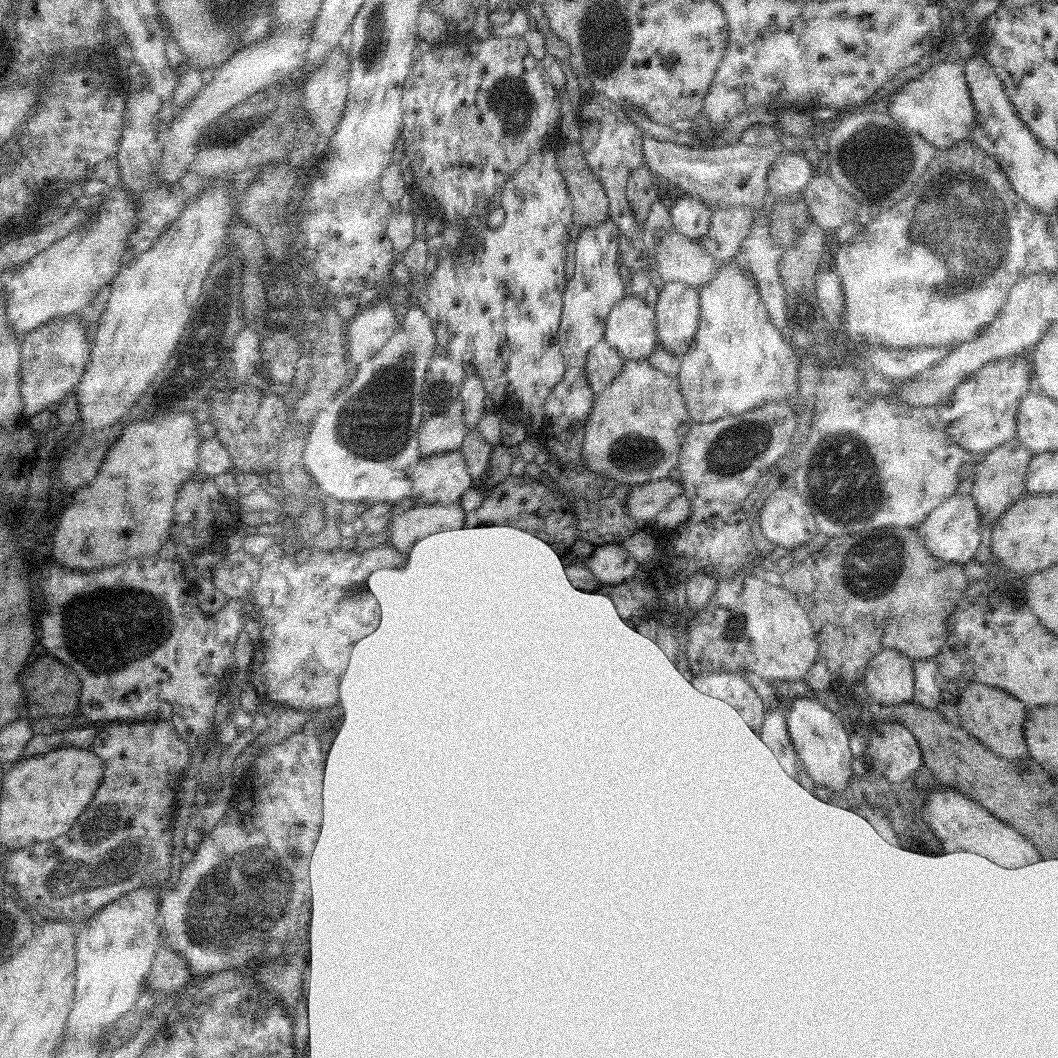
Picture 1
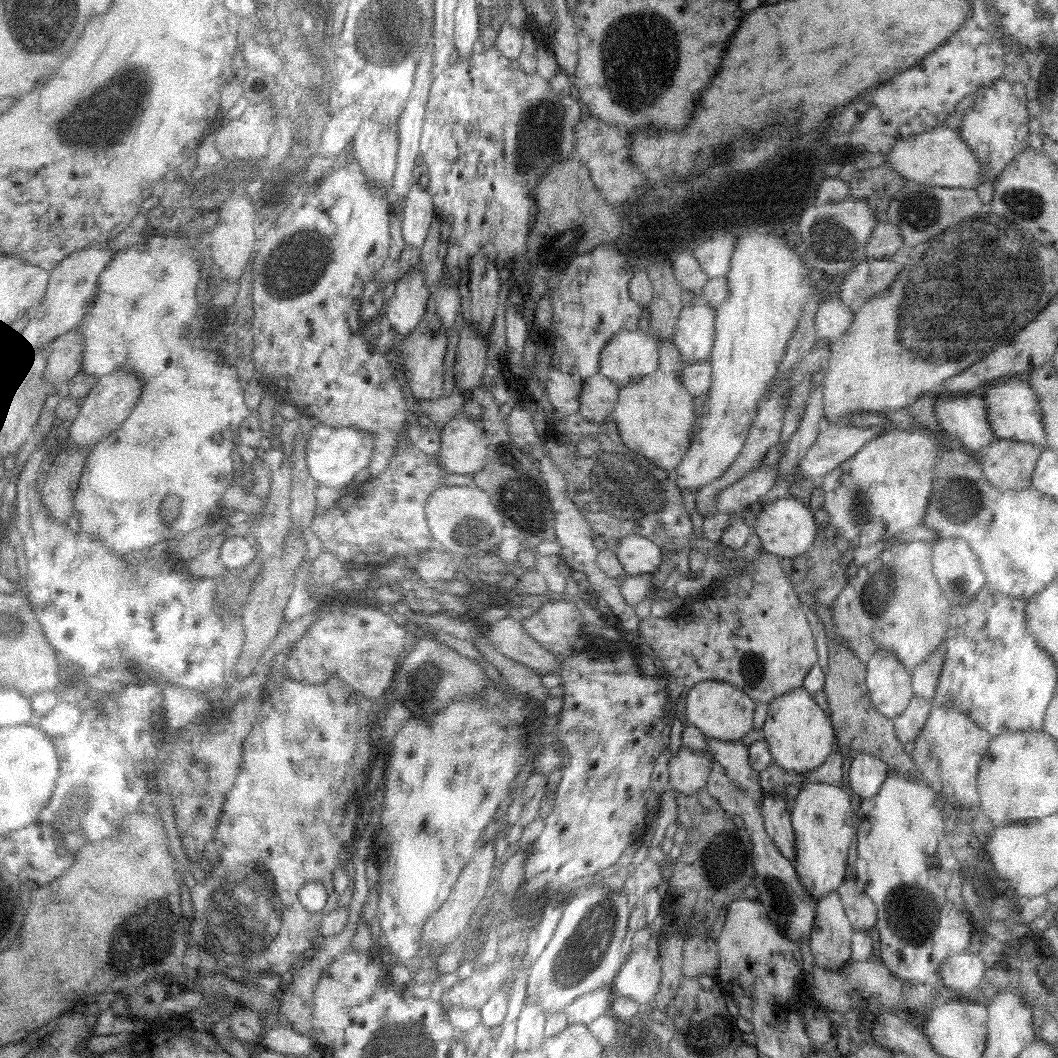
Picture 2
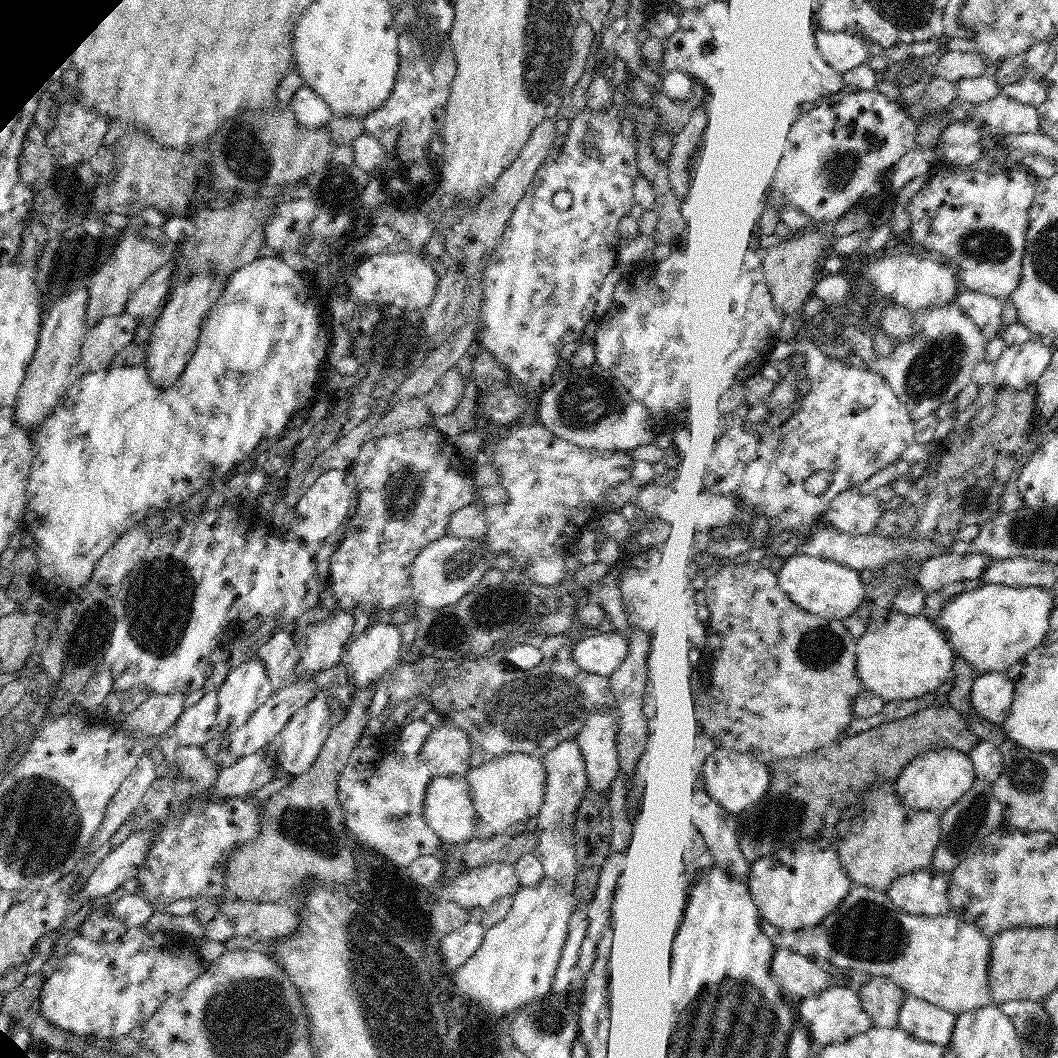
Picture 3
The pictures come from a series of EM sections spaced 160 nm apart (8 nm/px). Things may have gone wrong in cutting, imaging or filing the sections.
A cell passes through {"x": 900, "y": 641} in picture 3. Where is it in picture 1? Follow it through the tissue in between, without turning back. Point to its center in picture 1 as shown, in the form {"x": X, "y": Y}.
{"x": 821, "y": 740}

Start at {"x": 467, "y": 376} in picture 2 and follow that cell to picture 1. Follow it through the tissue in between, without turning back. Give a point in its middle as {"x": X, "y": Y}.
{"x": 444, "y": 432}

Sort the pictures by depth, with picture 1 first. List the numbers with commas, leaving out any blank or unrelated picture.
1, 2, 3

